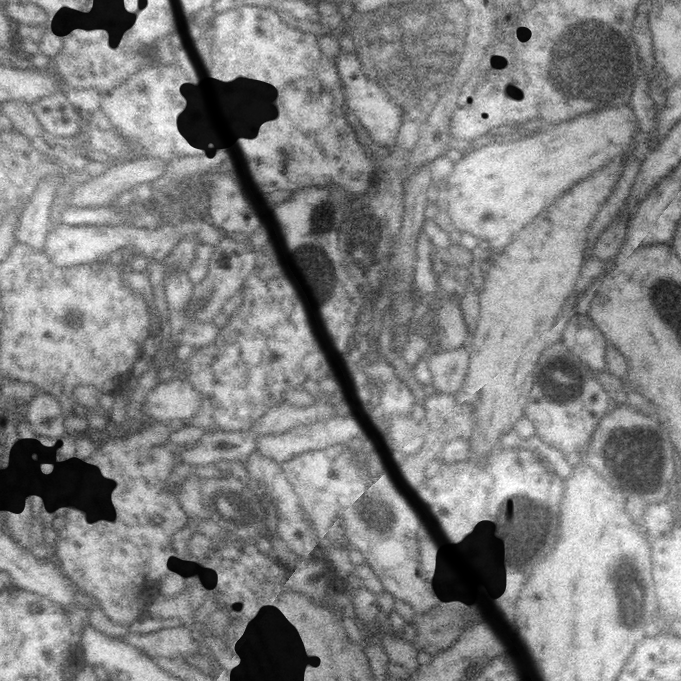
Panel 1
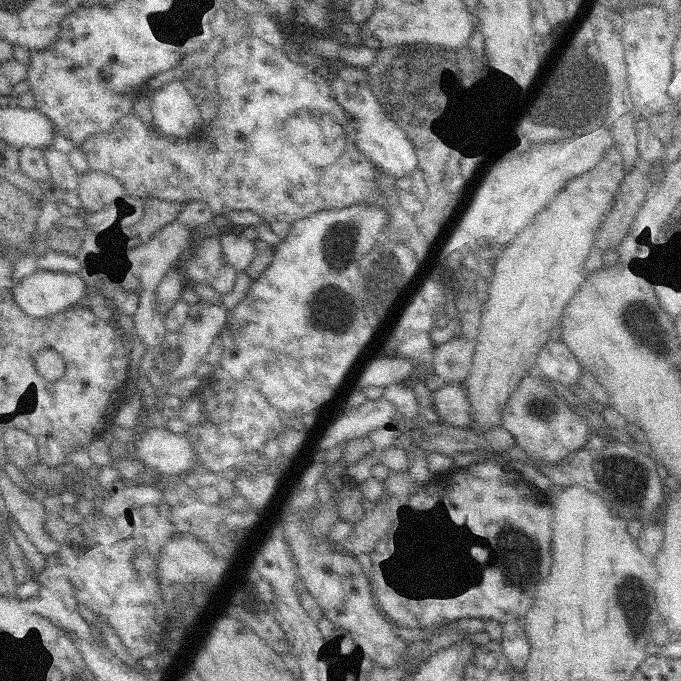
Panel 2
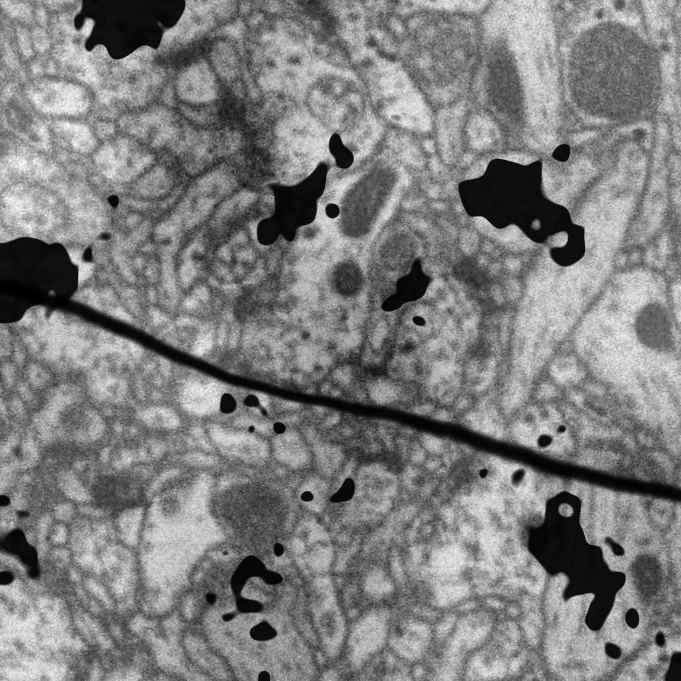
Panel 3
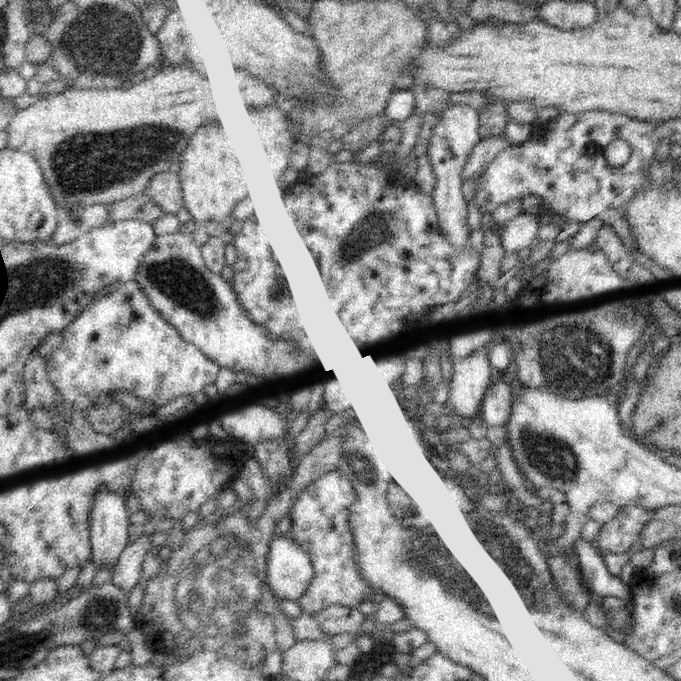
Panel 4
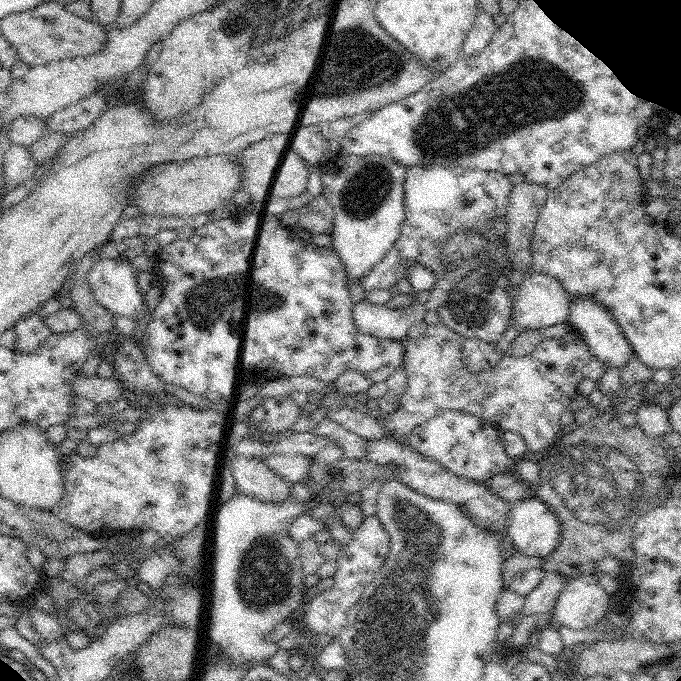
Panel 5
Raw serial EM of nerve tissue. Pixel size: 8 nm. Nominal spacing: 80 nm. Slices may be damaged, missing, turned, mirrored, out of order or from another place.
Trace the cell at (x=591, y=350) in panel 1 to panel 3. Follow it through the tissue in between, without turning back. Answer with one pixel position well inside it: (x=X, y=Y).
(x=567, y=370)

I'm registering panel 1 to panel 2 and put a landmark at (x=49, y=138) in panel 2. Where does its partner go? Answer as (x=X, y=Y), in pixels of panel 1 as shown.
(x=72, y=96)

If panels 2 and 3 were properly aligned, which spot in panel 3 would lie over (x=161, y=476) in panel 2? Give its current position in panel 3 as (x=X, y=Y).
(x=182, y=421)

